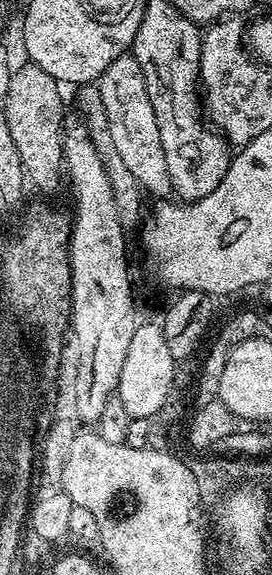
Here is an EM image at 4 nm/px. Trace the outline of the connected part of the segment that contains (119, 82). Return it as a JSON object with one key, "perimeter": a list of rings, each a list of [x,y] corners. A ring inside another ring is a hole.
{"perimeter":[[[124,52],[112,60],[109,68],[100,75],[97,89],[101,92],[102,103],[105,104],[106,118],[109,120],[113,144],[121,155],[121,160],[129,168],[140,187],[146,193],[155,195],[156,199],[165,200],[172,195],[172,182],[169,176],[168,164],[165,161],[164,145],[161,144],[160,125],[157,124],[157,116],[153,111],[152,101],[149,100],[148,89],[145,86],[144,72],[139,62],[132,53]]]}

